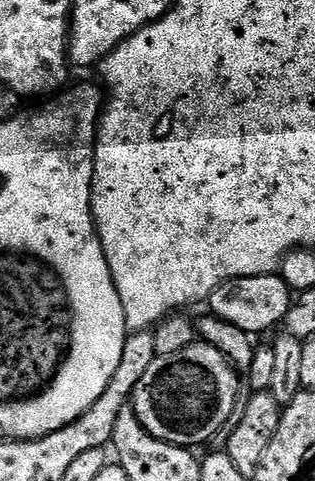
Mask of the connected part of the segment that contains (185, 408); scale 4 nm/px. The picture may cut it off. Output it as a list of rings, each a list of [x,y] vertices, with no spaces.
[[[198,340],[176,356],[156,356],[150,361],[148,372],[140,376],[140,384],[134,389],[132,408],[153,438],[173,446],[199,448],[222,429],[225,431],[235,417],[240,406],[238,378],[239,371],[220,351]]]

